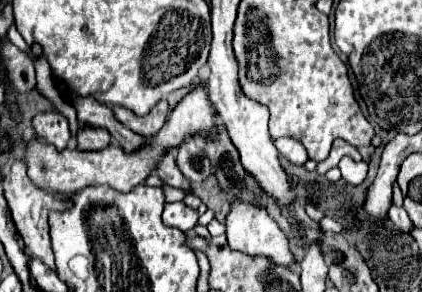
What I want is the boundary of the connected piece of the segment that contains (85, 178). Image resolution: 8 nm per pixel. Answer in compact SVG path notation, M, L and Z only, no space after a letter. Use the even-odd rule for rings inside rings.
M197 86L179 100L179 104L175 106L175 110L171 110L169 120L159 130L159 134L155 134L145 146L141 146L141 150L125 152L121 146L115 146L115 144L97 152L79 152L79 150L69 150L69 148L57 150L49 144L43 144L41 140L35 140L27 144L29 148L25 148L23 158L29 166L29 178L39 188L51 194L69 196L87 186L101 186L101 184L107 184L119 192L129 192L131 188L147 180L147 176L157 168L157 164L169 150L179 148L181 142L185 142L187 138L195 134L209 138L213 128L215 128L215 111L207 97L207 90L205 86Z

